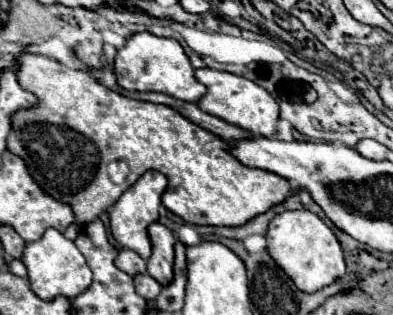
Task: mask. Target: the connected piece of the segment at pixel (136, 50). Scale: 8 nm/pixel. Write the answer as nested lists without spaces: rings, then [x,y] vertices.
[[[136,32],[126,40],[124,48],[116,54],[114,74],[118,84],[128,92],[164,92],[184,102],[198,102],[206,92],[206,86],[196,80],[194,68],[180,42],[158,38],[150,32]]]

